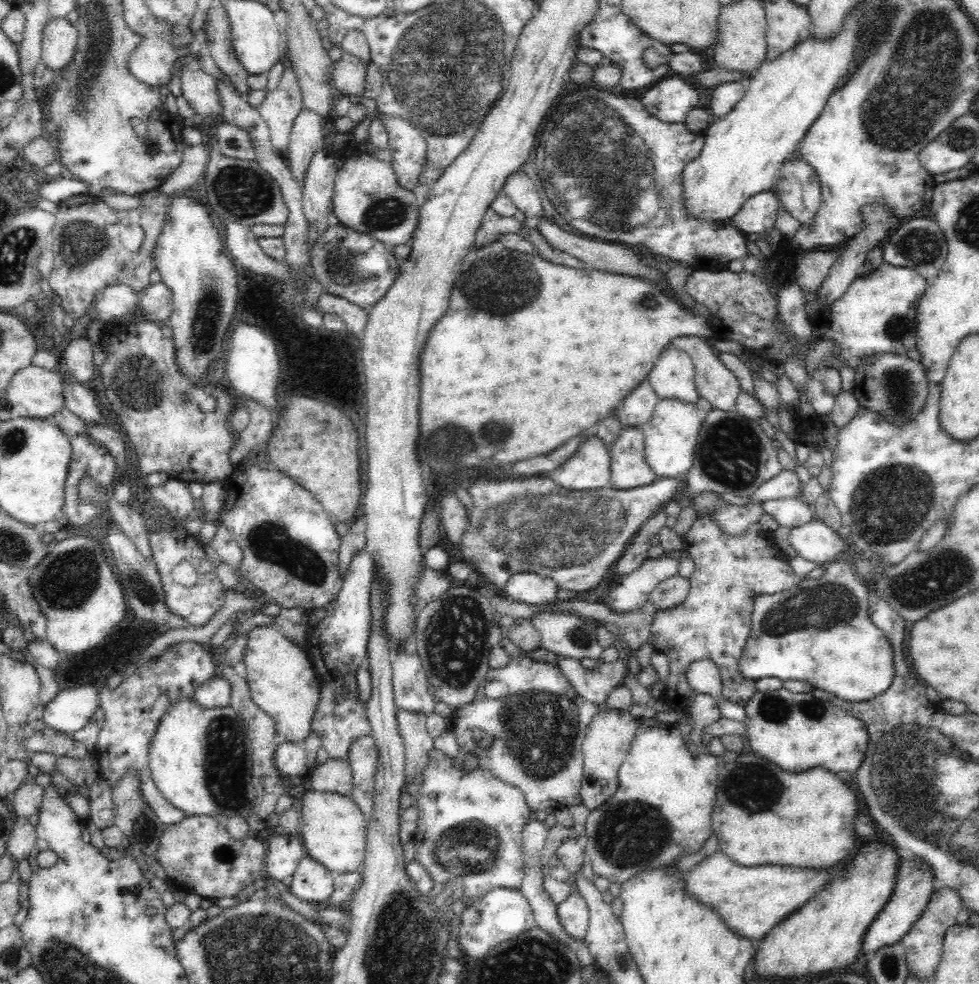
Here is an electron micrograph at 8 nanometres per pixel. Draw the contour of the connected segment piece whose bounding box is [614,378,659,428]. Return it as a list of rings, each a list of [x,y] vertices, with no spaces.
[[[646,378],[625,396],[617,407],[618,410],[614,411],[614,416],[622,423],[623,428],[641,427],[652,418],[658,401],[659,398]]]

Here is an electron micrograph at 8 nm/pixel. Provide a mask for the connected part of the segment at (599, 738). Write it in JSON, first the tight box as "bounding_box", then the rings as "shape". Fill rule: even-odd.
{"bounding_box":[580,704,639,810],"shape":[[[603,704],[588,725],[582,746],[583,779],[580,788],[582,804],[590,810],[605,803],[618,788],[619,766],[628,756],[639,722],[627,709],[612,709]]]}

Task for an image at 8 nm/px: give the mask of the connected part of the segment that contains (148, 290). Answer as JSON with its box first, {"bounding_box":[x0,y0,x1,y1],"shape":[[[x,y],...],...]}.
{"bounding_box":[138,281,173,324],"shape":[[[160,281],[147,286],[138,294],[139,316],[160,324],[171,315],[173,309],[173,294]]]}

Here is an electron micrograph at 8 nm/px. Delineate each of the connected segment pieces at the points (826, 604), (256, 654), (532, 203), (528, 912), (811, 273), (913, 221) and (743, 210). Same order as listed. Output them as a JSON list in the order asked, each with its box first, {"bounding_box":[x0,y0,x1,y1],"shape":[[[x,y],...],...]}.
[{"bounding_box":[739,562,894,702],"shape":[[[828,562],[823,569],[824,574],[819,578],[803,579],[789,590],[755,597],[750,634],[739,660],[741,675],[754,681],[769,676],[782,681],[804,680],[816,689],[833,694],[834,698],[850,702],[875,698],[891,686],[894,667],[890,641],[870,619],[868,596],[871,590],[857,578],[848,562]]]},{"bounding_box":[243,625,321,744],"shape":[[[272,625],[256,627],[247,635],[243,660],[252,701],[272,717],[280,740],[302,744],[312,732],[312,719],[321,698],[312,657],[306,648],[294,645]]]},{"bounding_box":[502,170,545,218],"shape":[[[518,170],[508,176],[502,190],[514,201],[519,211],[524,213],[526,217],[545,218],[540,195],[534,182],[525,171]]]},{"bounding_box":[458,887,536,958],"shape":[[[496,887],[486,894],[481,894],[471,902],[471,905],[464,907],[460,924],[462,938],[458,942],[460,942],[460,948],[470,958],[482,958],[496,944],[514,939],[534,927],[536,927],[536,921],[533,917],[533,910],[521,891]]]},{"bounding_box":[792,251,838,294],"shape":[[[808,251],[797,256],[792,273],[804,294],[818,289],[838,257],[836,251]]]},{"bounding_box":[882,218,948,285],"shape":[[[907,218],[896,230],[888,236],[888,242],[883,244],[882,262],[891,265],[912,268],[920,276],[923,276],[928,285],[936,280],[948,256],[948,243],[942,229],[930,218]]]},{"bounding_box":[731,190,781,236],"shape":[[[772,190],[760,192],[747,198],[739,209],[739,214],[731,219],[731,224],[747,236],[762,235],[774,228],[777,215],[781,210],[781,202]]]}]

